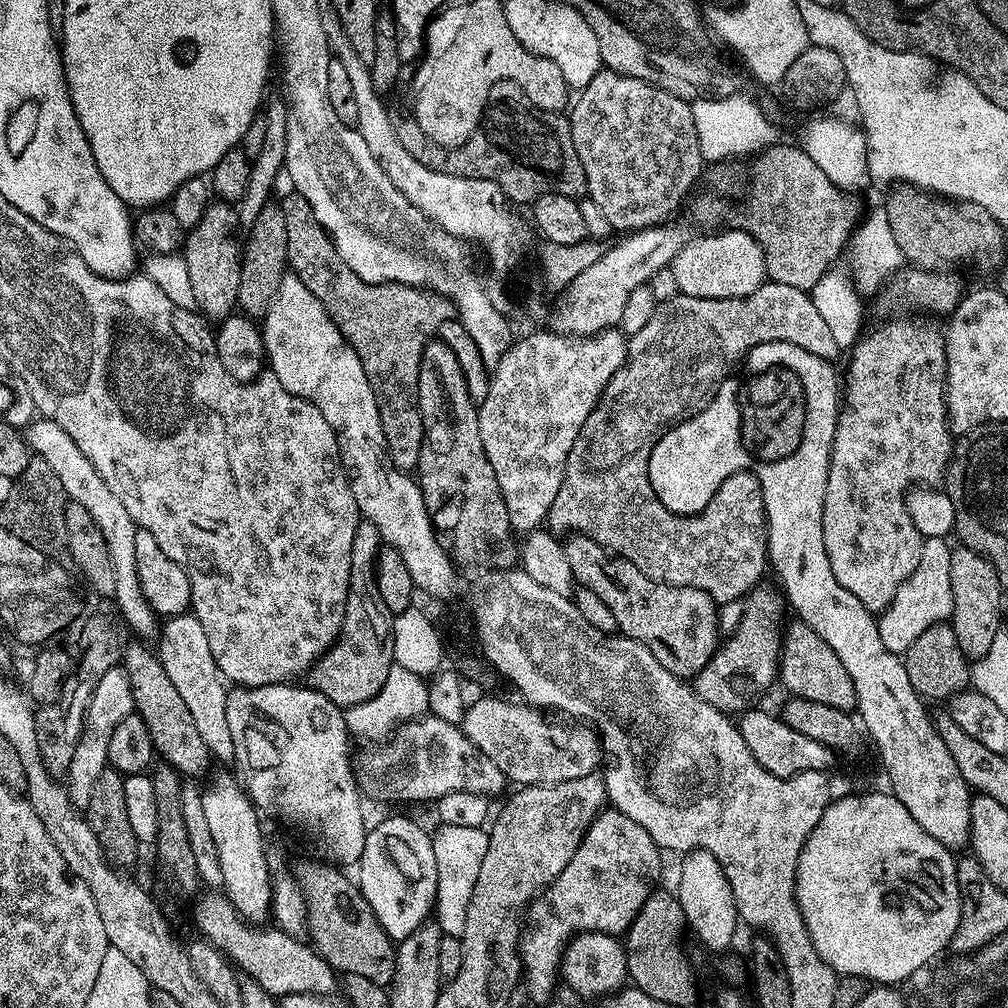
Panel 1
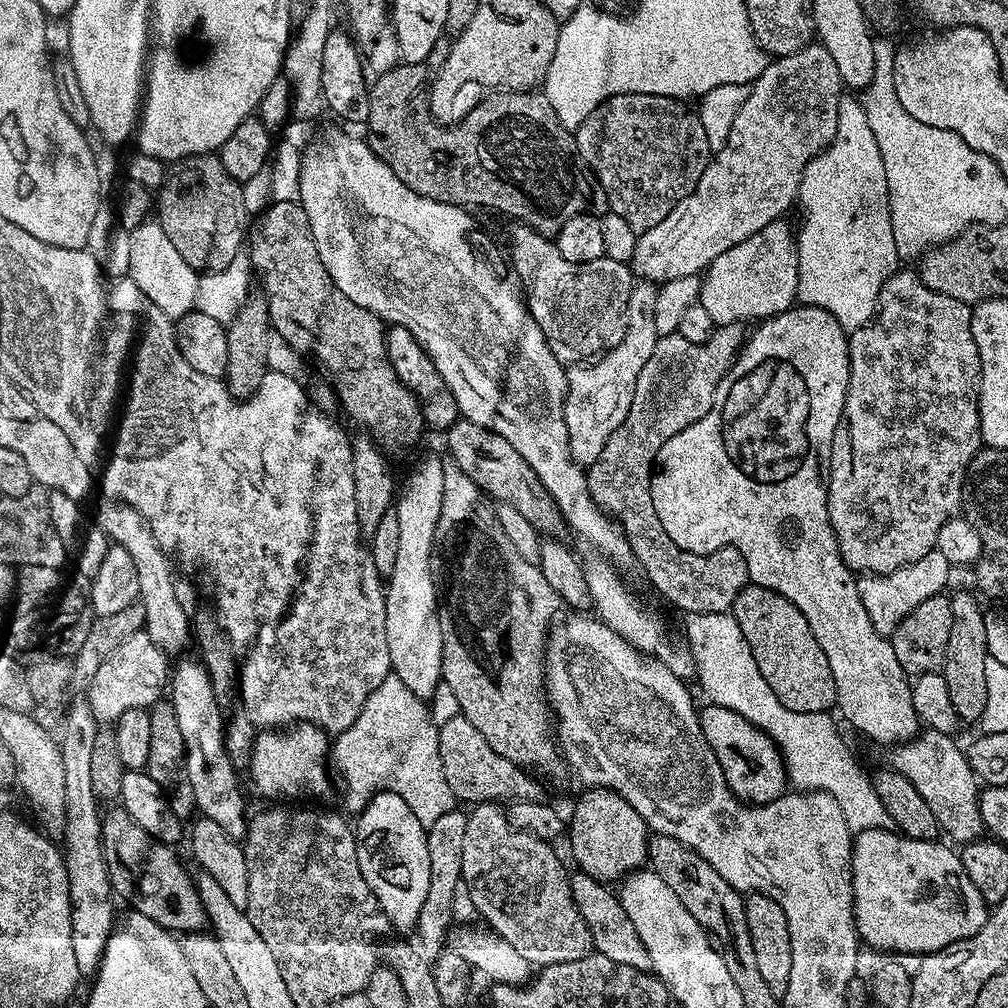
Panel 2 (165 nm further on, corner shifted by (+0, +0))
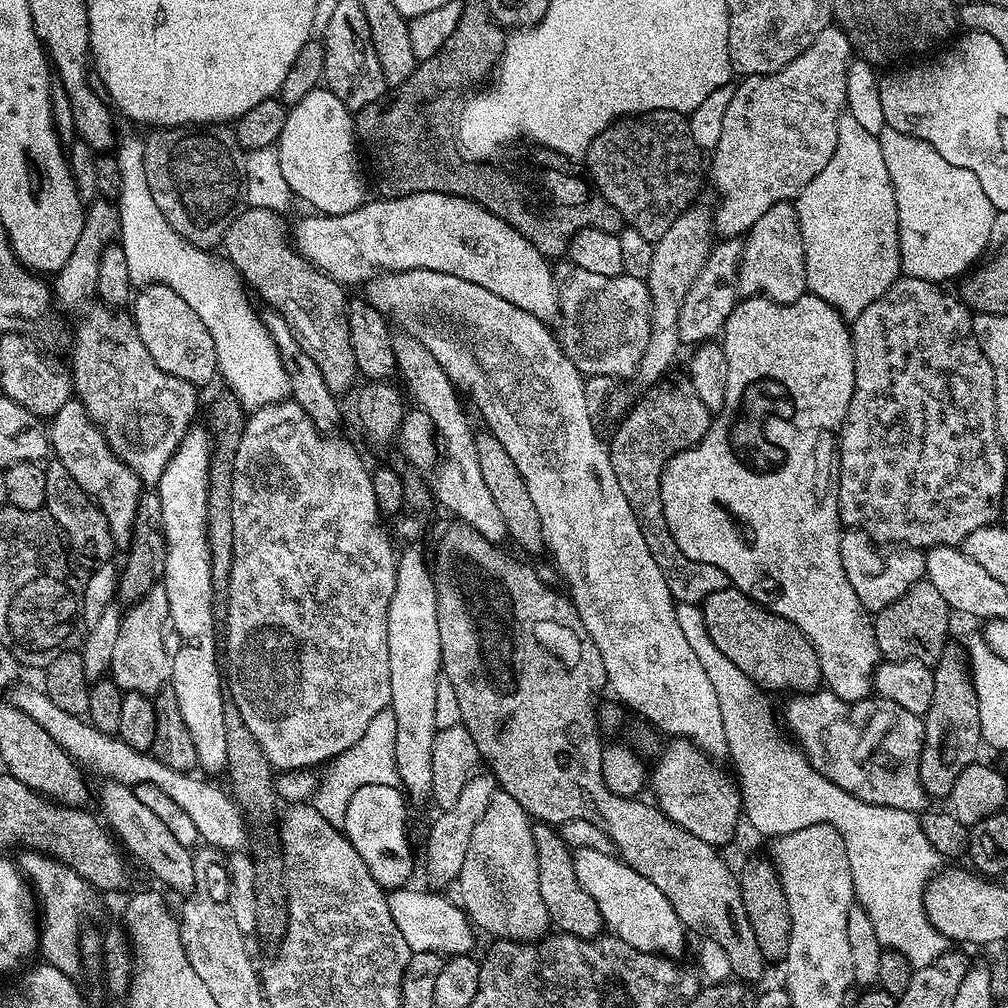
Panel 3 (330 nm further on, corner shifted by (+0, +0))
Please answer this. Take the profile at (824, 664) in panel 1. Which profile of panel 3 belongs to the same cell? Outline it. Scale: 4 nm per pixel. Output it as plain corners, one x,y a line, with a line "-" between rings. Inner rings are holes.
731,586
718,590
718,594
710,594
702,607
706,630
710,630
714,646
718,646
718,650
722,650
722,654
726,654
726,658
730,658
730,662
734,662
734,666
738,666
738,670
761,689
803,694
821,687
818,654
814,654
814,646
798,626
766,611

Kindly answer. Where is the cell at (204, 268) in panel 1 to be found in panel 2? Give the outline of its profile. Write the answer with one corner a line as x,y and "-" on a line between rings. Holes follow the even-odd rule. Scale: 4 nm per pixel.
203,152
171,165
166,182
158,189
154,208
160,211
158,222
166,230
166,238
197,272
220,272
237,263
236,255
242,252
250,232
243,190
244,184
230,178
219,155

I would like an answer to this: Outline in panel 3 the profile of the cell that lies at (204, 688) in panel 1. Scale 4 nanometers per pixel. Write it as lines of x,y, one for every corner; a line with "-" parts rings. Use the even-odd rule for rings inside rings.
68,400
50,418
50,448
55,459
60,460
66,470
70,470
74,482
78,482
78,486
82,486
82,490
86,490
86,494
102,510
117,545
131,545
138,519
142,481
112,453
112,447
106,442
103,432
89,418
87,410
80,405
79,400

